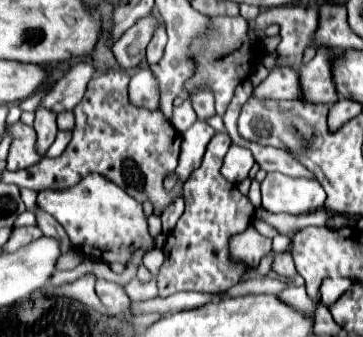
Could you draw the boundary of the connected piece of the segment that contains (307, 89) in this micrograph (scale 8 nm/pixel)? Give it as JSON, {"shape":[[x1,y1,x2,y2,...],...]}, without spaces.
{"shape":[[317,50,317,56,309,62,309,64,303,64,299,66,299,84,303,86,303,100,307,102,313,102,313,104,333,104,339,96,337,96,337,90,331,82,331,60,329,60,329,50]]}

